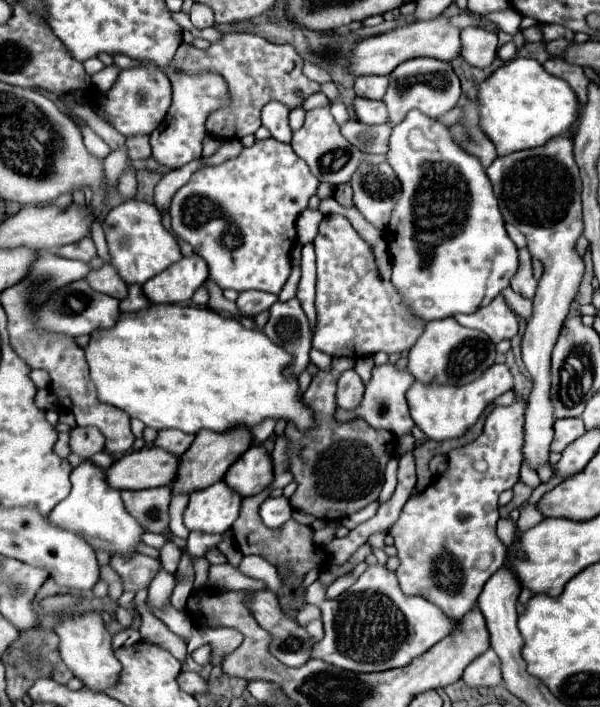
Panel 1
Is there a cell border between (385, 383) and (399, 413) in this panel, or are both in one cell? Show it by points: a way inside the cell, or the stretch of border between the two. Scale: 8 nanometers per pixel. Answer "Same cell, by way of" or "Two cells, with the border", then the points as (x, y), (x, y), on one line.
Same cell, by way of (393, 398)

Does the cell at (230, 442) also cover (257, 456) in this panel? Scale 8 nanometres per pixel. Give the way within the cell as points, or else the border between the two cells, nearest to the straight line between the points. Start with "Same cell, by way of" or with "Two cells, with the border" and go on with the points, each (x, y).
Two cells, with the border (223, 481), (224, 474), (226, 474), (228, 468), (236, 460), (239, 460), (240, 456), (251, 446)

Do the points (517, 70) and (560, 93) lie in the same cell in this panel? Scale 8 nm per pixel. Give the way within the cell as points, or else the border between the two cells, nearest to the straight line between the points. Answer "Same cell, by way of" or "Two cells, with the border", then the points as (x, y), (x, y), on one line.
Same cell, by way of (548, 94)

